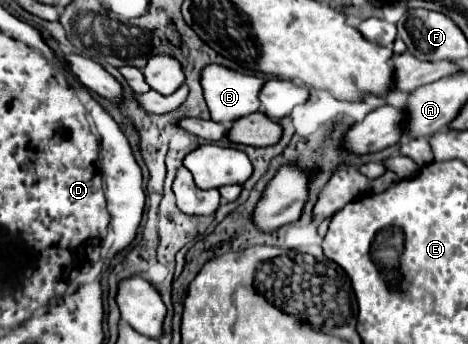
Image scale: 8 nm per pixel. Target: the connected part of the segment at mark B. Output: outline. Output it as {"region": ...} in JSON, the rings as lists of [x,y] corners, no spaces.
{"region":[[[209,64],[201,70],[201,88],[203,88],[205,102],[209,106],[211,120],[215,120],[219,124],[225,124],[227,128],[231,128],[237,118],[261,110],[259,92],[261,92],[263,84],[265,84],[265,78],[245,76],[245,74],[239,74],[235,70],[225,68],[221,64]]]}

